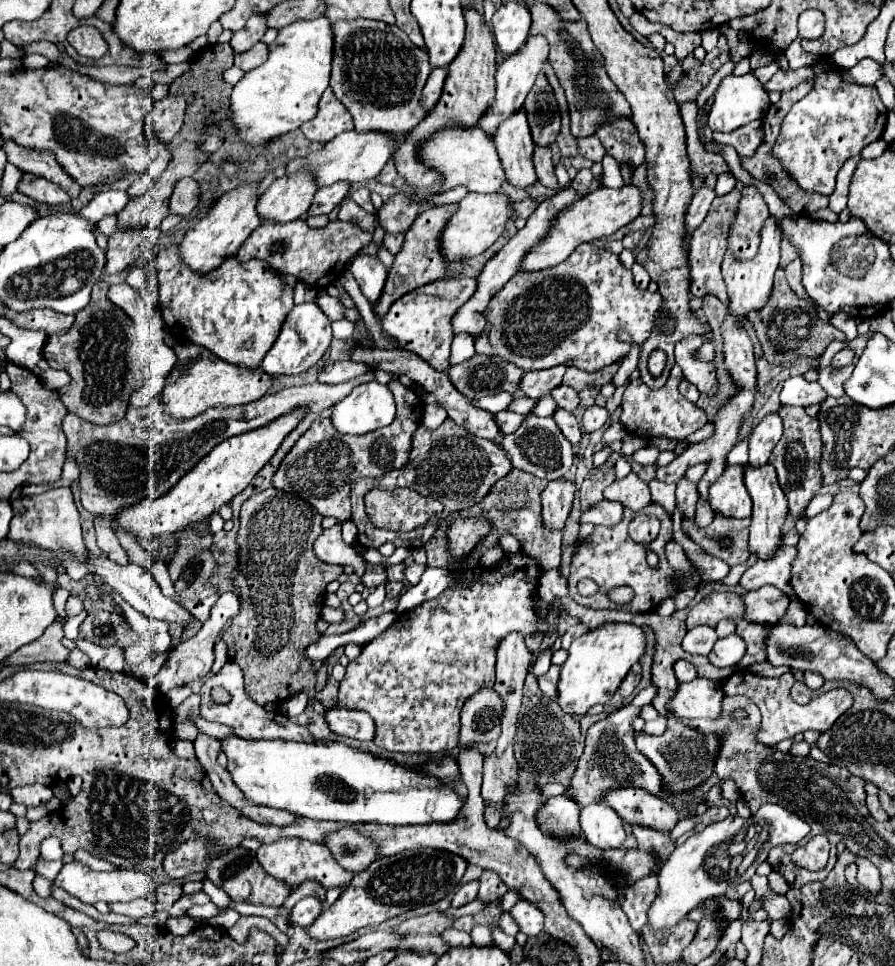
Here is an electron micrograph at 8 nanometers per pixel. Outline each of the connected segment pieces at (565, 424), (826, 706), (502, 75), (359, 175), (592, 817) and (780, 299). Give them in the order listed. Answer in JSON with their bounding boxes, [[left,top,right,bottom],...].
[[554,408,582,444],[722,670,852,746],[478,36,550,134],[288,130,402,186],[580,806,626,850],[748,274,846,366]]

